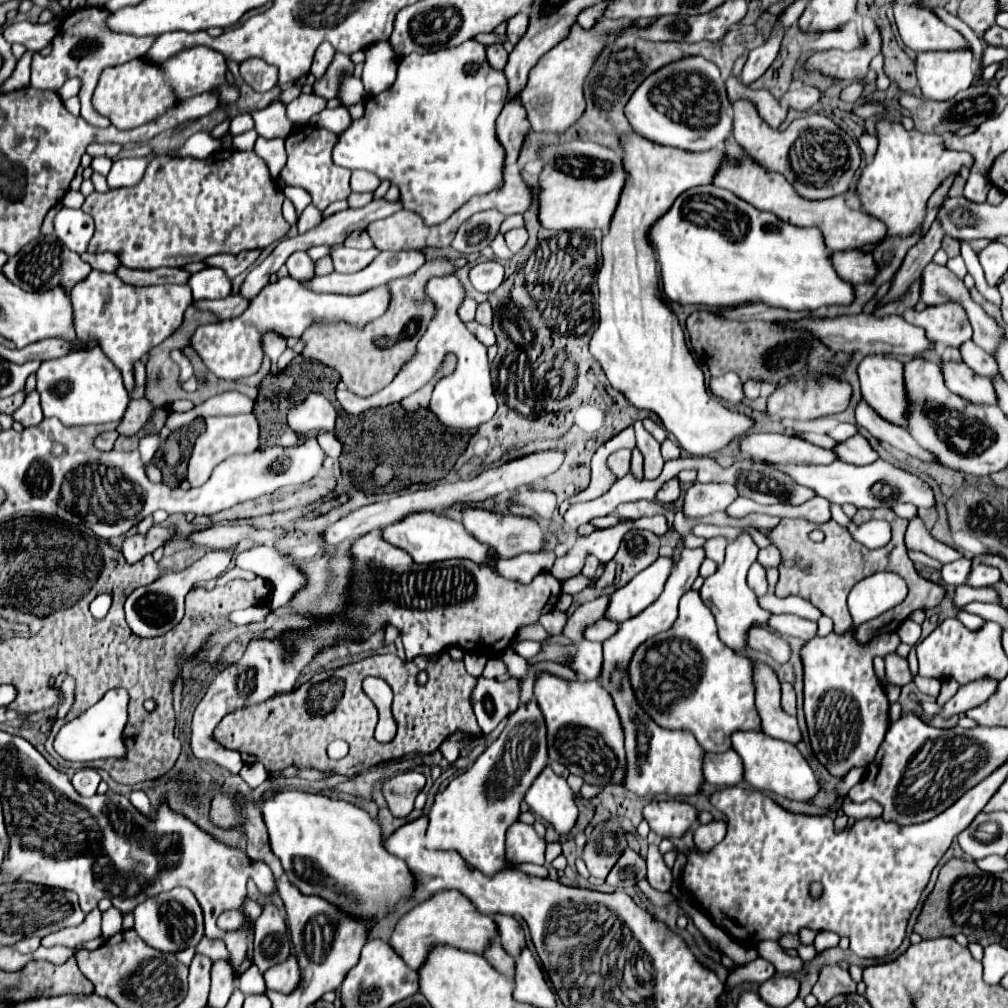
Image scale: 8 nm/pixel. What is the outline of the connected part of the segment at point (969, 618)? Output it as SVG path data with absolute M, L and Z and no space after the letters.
M958 613L956 619L962 621L970 631L976 631L976 629L980 629L984 625L982 617L976 617L976 615L970 615L970 613Z

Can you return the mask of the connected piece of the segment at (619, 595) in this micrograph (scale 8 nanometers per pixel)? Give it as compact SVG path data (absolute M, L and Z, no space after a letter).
M658 557L654 565L640 571L628 585L616 589L610 595L604 619L622 623L628 621L630 617L636 617L636 613L642 613L660 597L672 569L674 569L672 557Z

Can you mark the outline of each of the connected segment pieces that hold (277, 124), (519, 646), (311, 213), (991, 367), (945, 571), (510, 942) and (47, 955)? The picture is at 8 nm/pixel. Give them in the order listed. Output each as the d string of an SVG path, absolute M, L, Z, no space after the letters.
M270 103L268 107L252 113L256 131L260 137L274 139L274 137L288 137L292 123L286 119L286 105L282 103Z
M514 641L512 649L516 649L516 653L540 653L542 651L542 643L536 643L536 641Z
M308 205L304 209L303 213L300 215L297 228L300 234L307 232L308 230L314 228L322 221L322 213L314 207L314 205Z
M966 341L962 347L960 347L960 353L962 353L962 359L964 363L974 369L974 373L982 373L982 377L988 377L988 379L994 379L998 377L998 367L996 367L996 359L988 353L984 353L982 349L978 349L978 345L974 345L974 341Z
M960 559L950 565L942 567L942 579L946 585L966 585L970 577L972 561L970 559Z
M496 915L494 921L498 925L500 943L502 947L506 947L506 953L512 957L518 957L518 953L522 953L522 949L526 947L522 925L514 917L508 917L508 915Z
M38 947L30 957L32 961L40 961L40 959L46 959L50 963L64 963L70 955L74 955L72 949L68 947Z

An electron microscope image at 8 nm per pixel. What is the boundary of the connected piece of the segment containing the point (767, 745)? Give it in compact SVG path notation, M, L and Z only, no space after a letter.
M738 731L732 735L732 749L742 757L744 761L744 779L760 789L760 791L770 791L788 799L796 801L810 801L818 795L820 783L810 769L808 761L800 755L800 751L784 741L776 741L768 737L766 733L756 733L756 731Z

